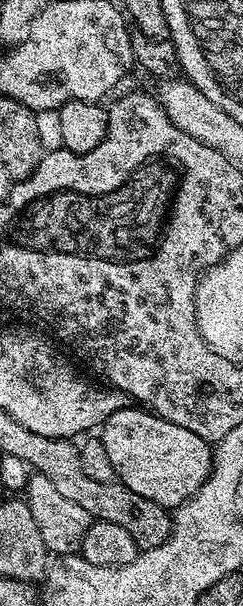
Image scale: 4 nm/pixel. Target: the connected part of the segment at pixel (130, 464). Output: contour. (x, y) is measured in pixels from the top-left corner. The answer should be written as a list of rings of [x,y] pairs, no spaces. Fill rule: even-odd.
[[[133,407],[117,411],[100,428],[101,443],[105,446],[105,455],[113,466],[116,478],[131,493],[139,493],[139,497],[147,497],[155,505],[166,509],[176,509],[189,502],[198,489],[207,481],[207,477],[213,472],[213,452],[210,440],[199,437],[190,430],[185,430],[181,425],[175,425],[171,421],[161,419],[148,409],[136,409]]]

